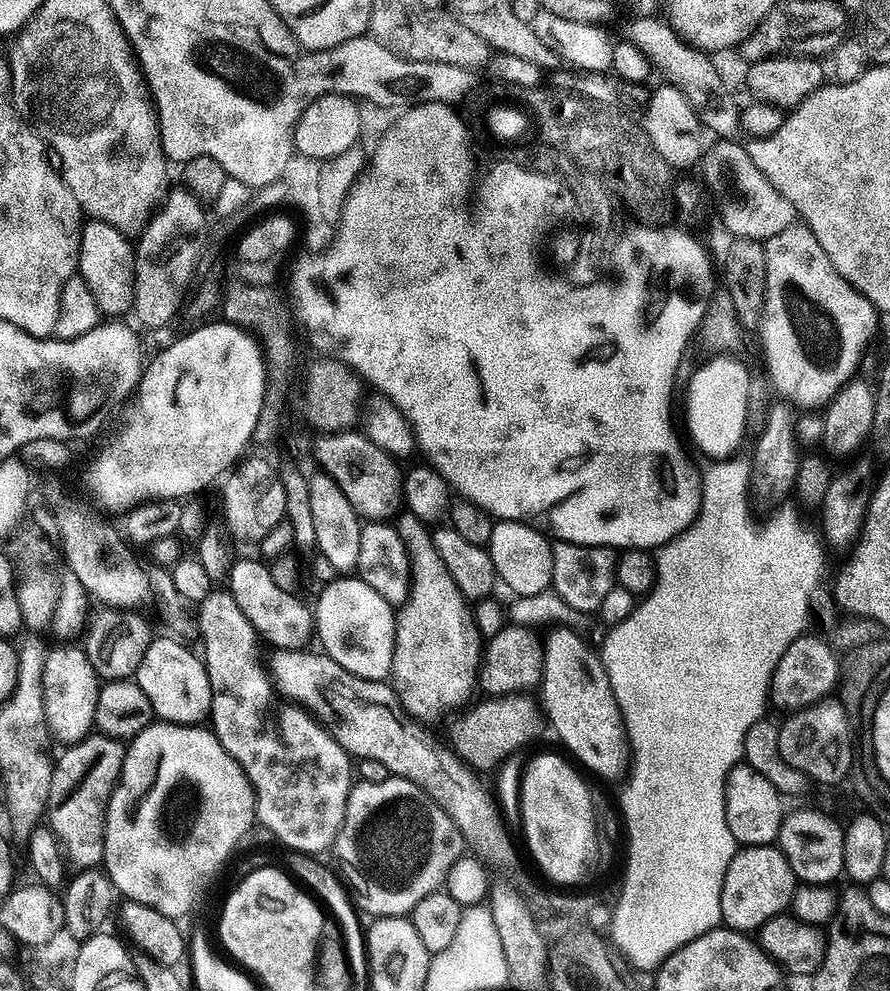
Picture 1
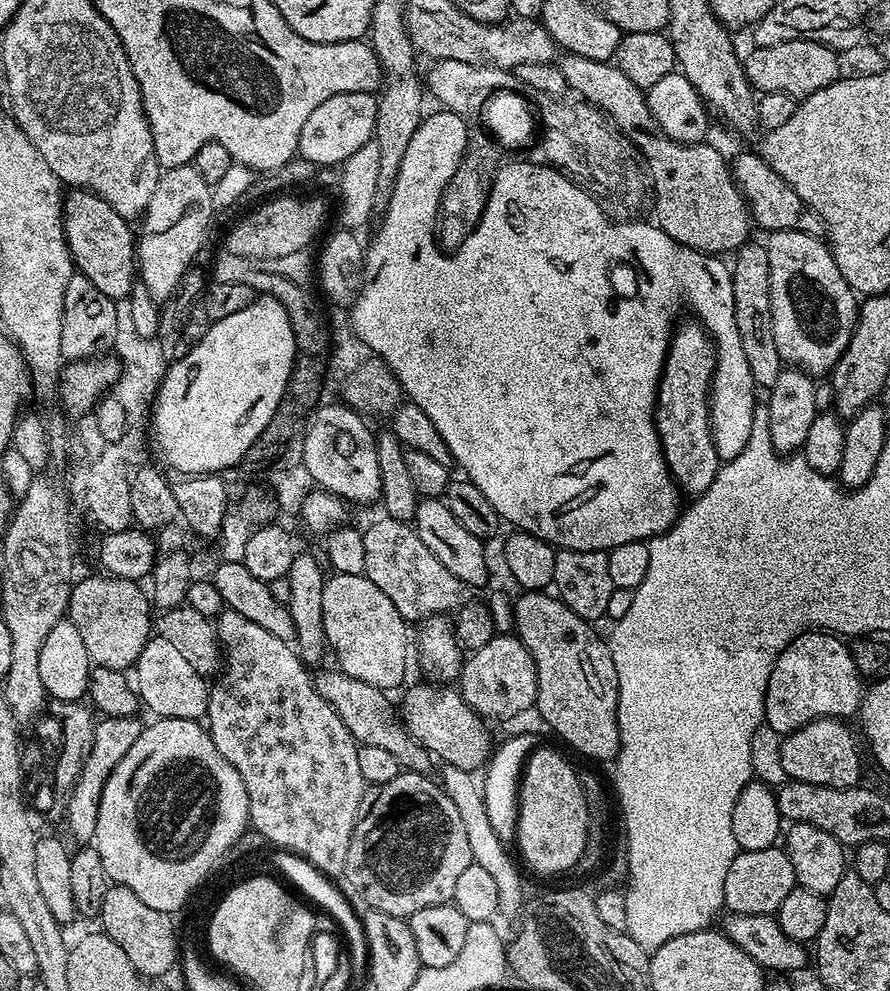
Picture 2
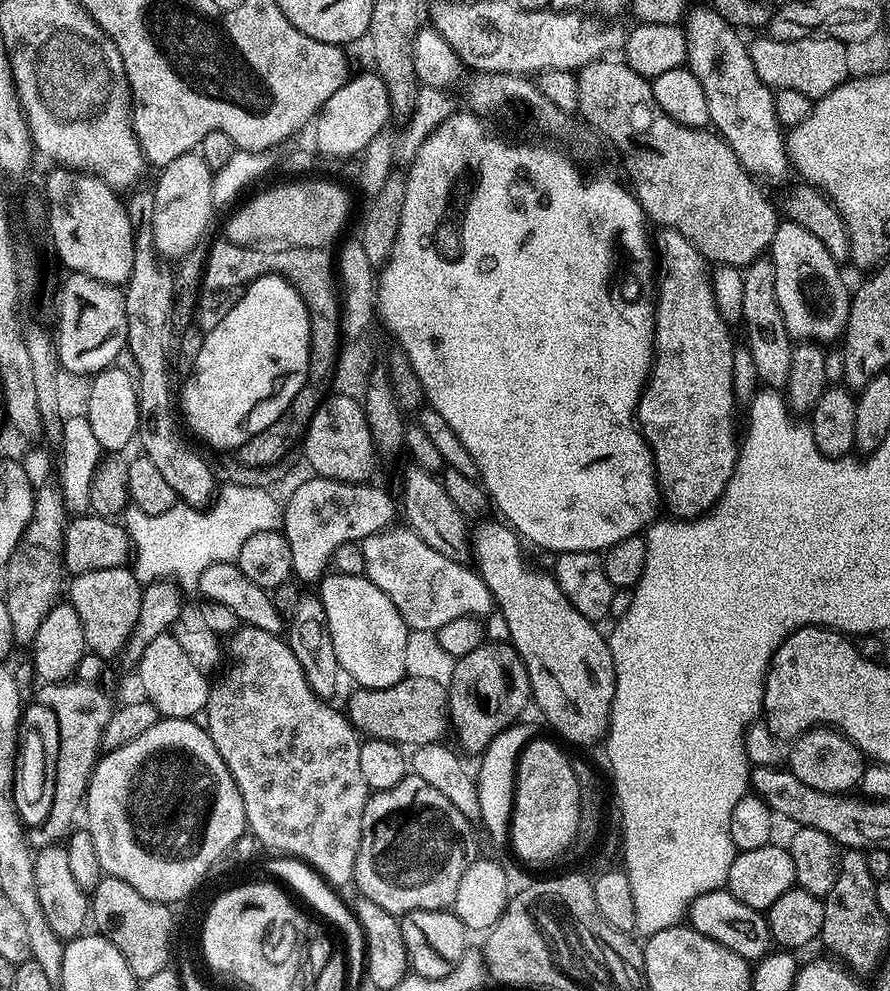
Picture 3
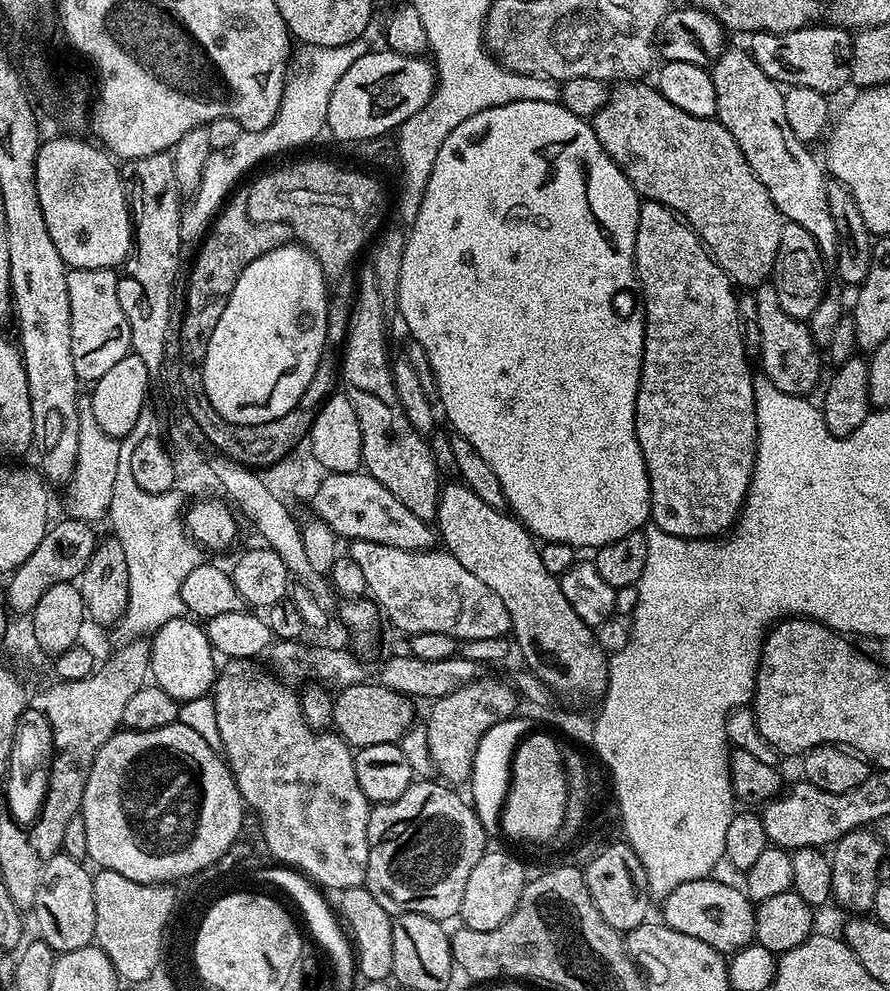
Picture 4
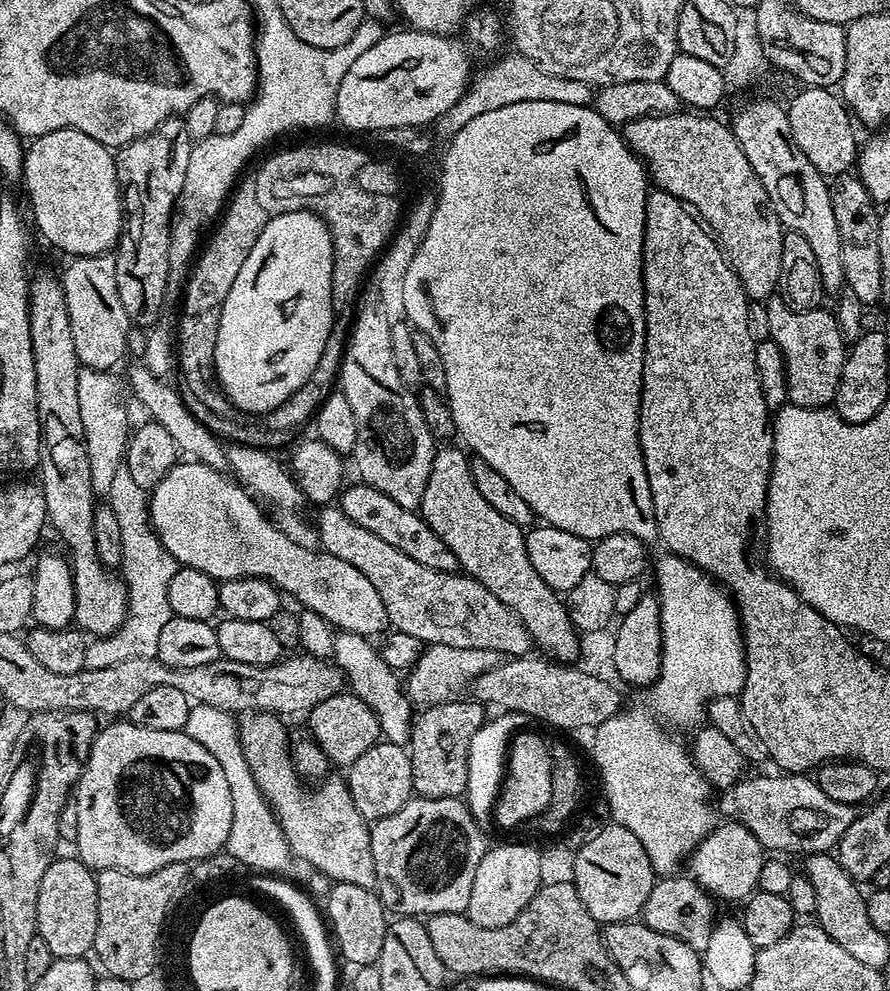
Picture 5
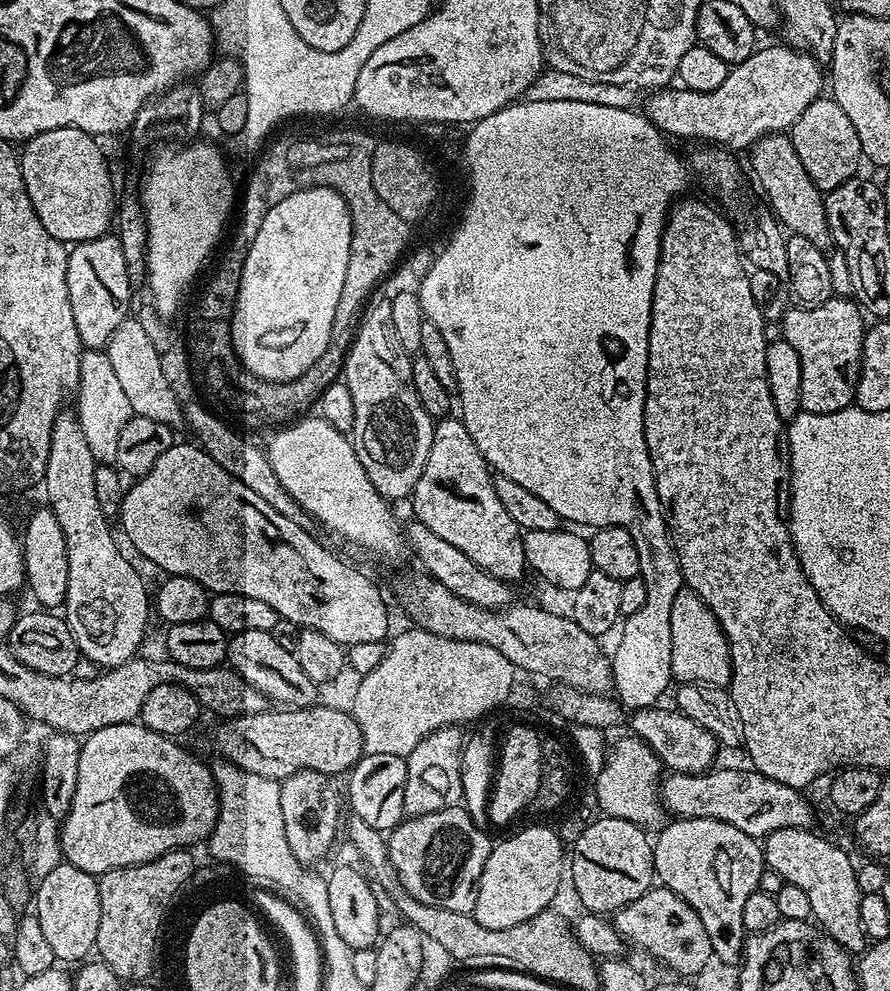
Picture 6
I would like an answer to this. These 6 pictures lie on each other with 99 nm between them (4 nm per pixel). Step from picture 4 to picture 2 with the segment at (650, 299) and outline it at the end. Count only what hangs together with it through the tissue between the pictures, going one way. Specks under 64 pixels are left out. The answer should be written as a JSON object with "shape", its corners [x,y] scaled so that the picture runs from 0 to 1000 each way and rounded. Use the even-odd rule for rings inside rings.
{"shape":[[[779,325],[765,331],[763,328],[756,334],[751,359],[746,362],[742,391],[737,397],[735,423],[755,483],[760,485],[765,497],[773,499],[774,496],[778,503],[793,495],[798,486],[802,486],[811,467],[803,454],[797,420],[797,393],[803,369],[804,352],[790,327]]]}

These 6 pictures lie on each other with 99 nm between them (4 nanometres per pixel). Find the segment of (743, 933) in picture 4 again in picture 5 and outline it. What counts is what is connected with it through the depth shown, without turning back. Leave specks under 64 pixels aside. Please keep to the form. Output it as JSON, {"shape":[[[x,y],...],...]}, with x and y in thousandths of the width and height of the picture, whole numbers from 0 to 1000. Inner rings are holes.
{"shape":[[[751,882],[738,887],[730,898],[730,906],[726,906],[726,914],[721,921],[721,930],[730,934],[730,938],[739,938],[739,942],[748,942],[753,947],[762,947],[776,957],[790,959],[798,951],[800,934],[807,927],[806,909],[794,898],[778,887],[776,883]]]}

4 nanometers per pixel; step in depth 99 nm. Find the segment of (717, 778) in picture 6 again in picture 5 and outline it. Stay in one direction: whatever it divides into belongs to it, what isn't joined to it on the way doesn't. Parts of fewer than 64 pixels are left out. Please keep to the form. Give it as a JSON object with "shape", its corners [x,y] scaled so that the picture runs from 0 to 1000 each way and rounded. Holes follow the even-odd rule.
{"shape":[[[878,780],[872,781],[876,783],[847,783],[843,785],[843,783],[838,783],[833,785],[825,793],[815,796],[808,803],[810,803],[808,809],[804,809],[806,816],[816,822],[817,826],[827,828],[831,830],[849,846],[852,846],[853,850],[857,855],[867,860],[867,858],[876,858],[879,862],[885,862],[881,860],[901,860],[903,864],[909,864],[915,861],[929,860],[931,861],[935,857],[938,857],[939,853],[944,851],[944,847],[946,846],[946,842],[951,842],[951,838],[955,838],[955,834],[960,830],[964,822],[963,812],[952,811],[951,809],[937,809],[937,805],[931,805],[927,800],[925,800],[924,795],[917,791],[917,788],[913,784],[902,780]]]}

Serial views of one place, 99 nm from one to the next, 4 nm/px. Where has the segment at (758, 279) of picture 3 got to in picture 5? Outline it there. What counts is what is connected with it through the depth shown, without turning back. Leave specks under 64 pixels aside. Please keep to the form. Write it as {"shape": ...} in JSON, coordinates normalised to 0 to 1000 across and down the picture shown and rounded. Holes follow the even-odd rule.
{"shape":[[[874,297],[863,300],[858,311],[858,323],[863,326],[862,342],[871,345],[882,365],[882,385],[885,391],[884,407],[902,412],[929,412],[939,403],[942,385],[946,381],[946,369],[951,358],[951,344],[938,318],[925,315],[925,310],[892,313]]]}

